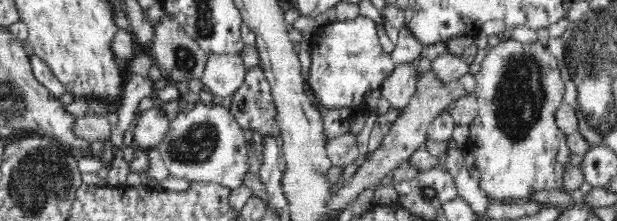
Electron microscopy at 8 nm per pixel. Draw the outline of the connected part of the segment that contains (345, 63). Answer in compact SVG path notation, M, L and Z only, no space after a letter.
M358 16L345 22L334 21L317 26L311 39L311 64L307 84L313 94L313 104L327 109L343 107L362 111L364 96L380 89L383 81L394 71L396 64L390 53L382 51L376 24L370 18Z

